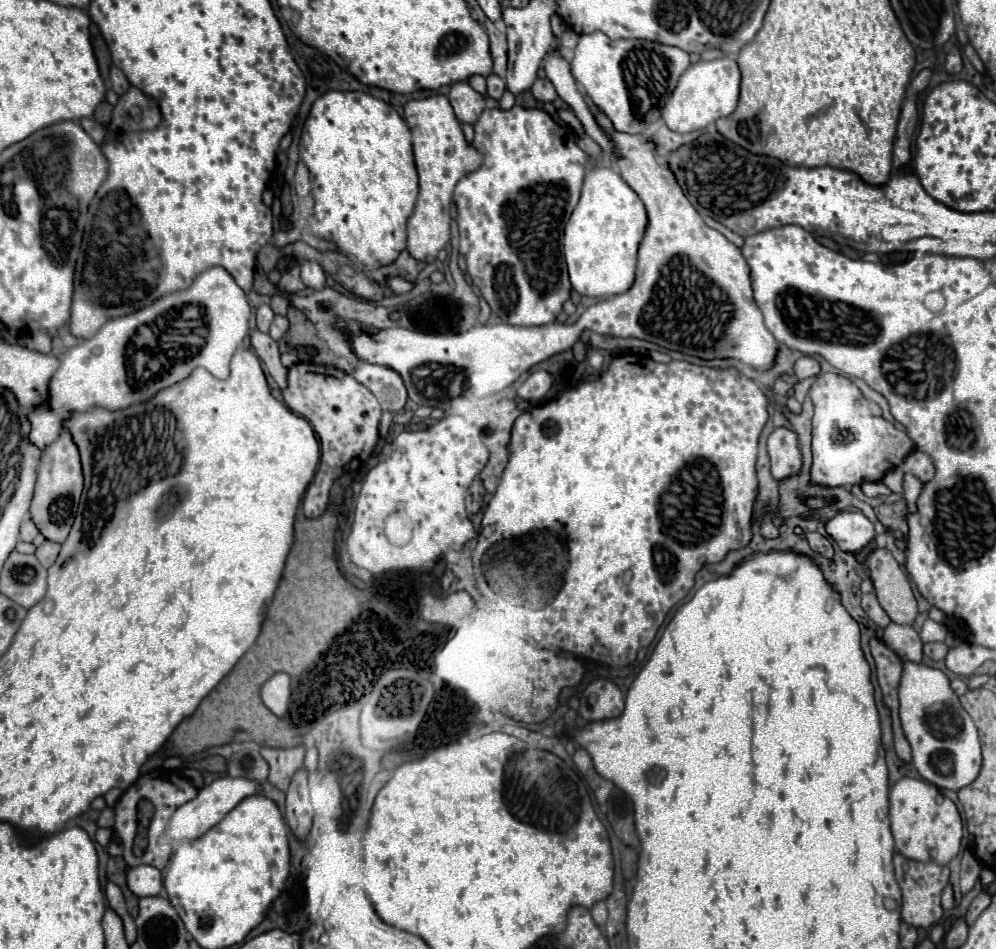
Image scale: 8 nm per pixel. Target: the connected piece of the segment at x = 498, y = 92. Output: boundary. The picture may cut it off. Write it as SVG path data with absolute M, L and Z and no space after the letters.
M490 73L490 75L488 75L488 89L486 89L488 97L492 97L492 99L496 99L496 101L498 101L498 99L502 97L504 89L506 89L504 79L500 79L500 77L496 77L494 73Z

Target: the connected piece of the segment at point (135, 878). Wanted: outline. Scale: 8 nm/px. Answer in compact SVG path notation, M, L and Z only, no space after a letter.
M138 865L128 869L128 887L136 897L160 895L162 891L162 873L150 865Z

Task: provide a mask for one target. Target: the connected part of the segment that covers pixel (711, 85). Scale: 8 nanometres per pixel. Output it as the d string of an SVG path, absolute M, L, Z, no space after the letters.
M722 57L714 61L698 61L690 65L680 77L672 97L662 107L662 119L668 129L678 133L690 133L704 129L720 117L728 117L738 105L740 93L740 69L732 57Z

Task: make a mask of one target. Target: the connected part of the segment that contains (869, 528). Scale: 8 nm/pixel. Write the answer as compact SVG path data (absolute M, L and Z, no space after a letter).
M862 511L838 513L826 523L826 531L834 537L842 551L850 553L860 551L874 539L874 525Z

